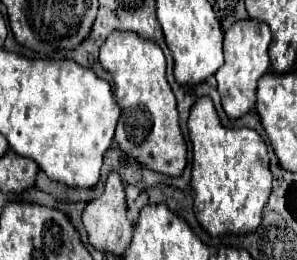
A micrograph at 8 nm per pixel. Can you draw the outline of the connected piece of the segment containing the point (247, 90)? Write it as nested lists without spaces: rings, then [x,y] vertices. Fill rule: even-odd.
[[[240,20],[232,24],[230,30],[224,34],[224,66],[216,72],[218,80],[218,92],[222,96],[222,108],[228,114],[228,118],[240,118],[248,114],[256,104],[256,84],[258,78],[264,76],[270,68],[268,58],[268,44],[272,40],[270,28],[264,22],[258,20]]]

